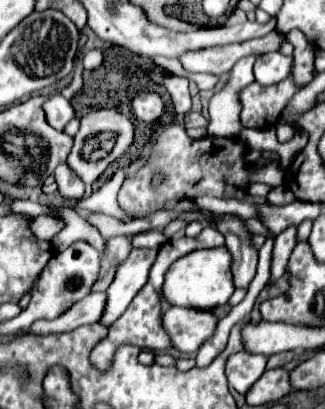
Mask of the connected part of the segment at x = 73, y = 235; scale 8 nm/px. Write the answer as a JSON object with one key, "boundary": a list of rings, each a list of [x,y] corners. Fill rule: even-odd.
{"boundary":[[[60,206],[57,207],[57,212],[66,222],[64,230],[52,238],[58,252],[62,252],[66,246],[70,246],[72,242],[78,242],[78,240],[90,242],[98,252],[104,252],[104,238],[100,236],[100,232],[79,216],[74,208]]]}

